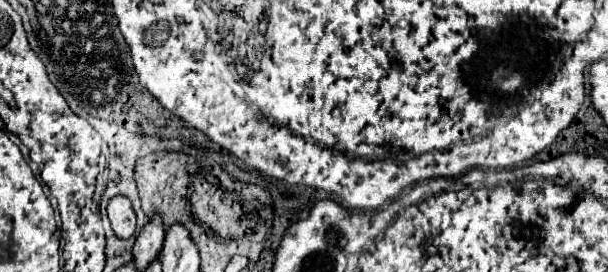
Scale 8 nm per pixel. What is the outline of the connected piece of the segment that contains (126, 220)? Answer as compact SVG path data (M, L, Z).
M117 195L117 197L109 199L107 215L109 215L111 227L117 237L127 239L135 233L135 211L133 211L131 201L127 197Z

